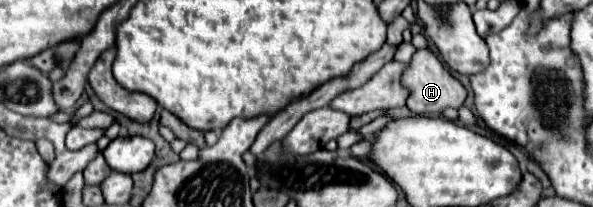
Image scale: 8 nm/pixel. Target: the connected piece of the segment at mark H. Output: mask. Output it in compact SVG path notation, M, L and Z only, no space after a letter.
M428 48L414 54L410 66L402 74L402 84L410 88L410 98L406 106L414 114L442 114L446 108L460 108L466 100L466 88L444 68L444 64Z

